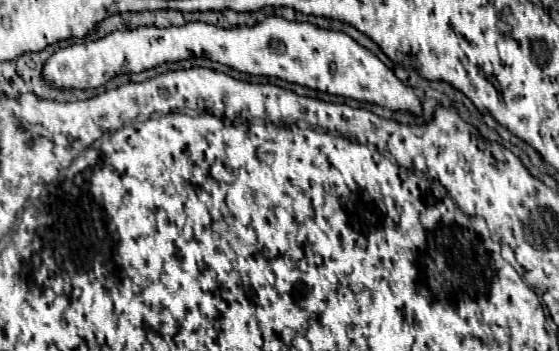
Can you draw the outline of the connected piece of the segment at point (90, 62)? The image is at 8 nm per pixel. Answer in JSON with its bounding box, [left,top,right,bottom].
[41,16,423,116]

